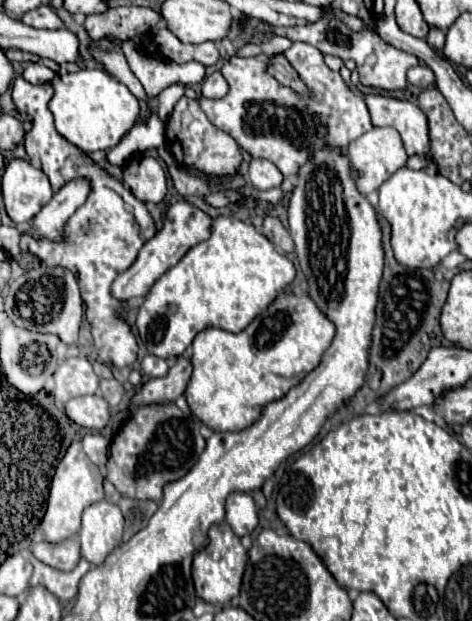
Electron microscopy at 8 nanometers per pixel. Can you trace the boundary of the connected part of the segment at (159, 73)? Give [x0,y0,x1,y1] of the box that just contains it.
[122,42,206,98]

